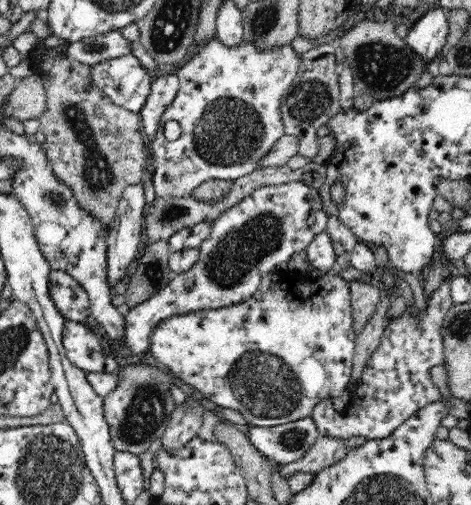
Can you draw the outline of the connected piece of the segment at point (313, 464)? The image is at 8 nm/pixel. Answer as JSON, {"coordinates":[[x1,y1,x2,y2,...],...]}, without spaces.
{"coordinates":[[320,435,300,460,281,466,280,473,284,478,295,472,314,475,323,468,338,464,351,449,346,445,346,439]]}

